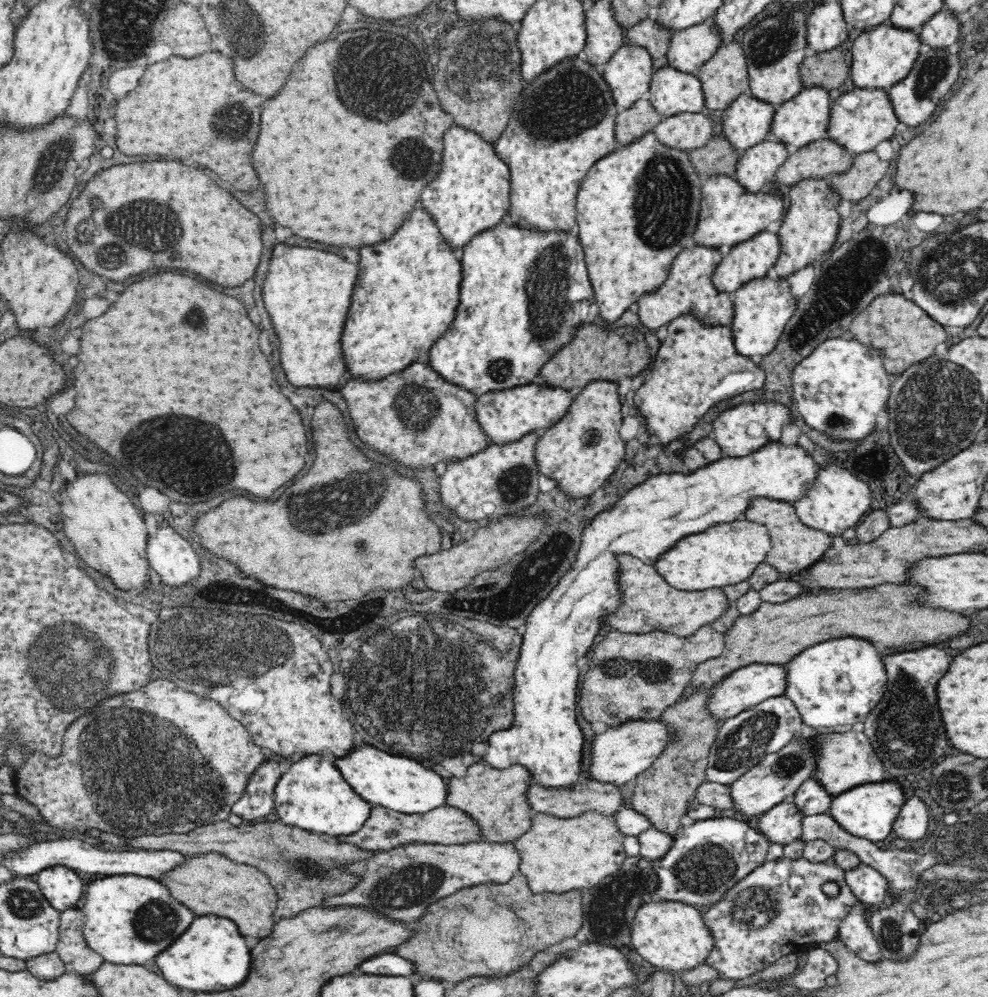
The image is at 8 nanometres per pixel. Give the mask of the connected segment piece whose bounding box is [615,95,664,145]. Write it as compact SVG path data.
M648 96L636 100L617 112L615 120L615 133L618 143L628 144L634 138L640 138L644 132L653 130L664 116L657 108L652 106Z

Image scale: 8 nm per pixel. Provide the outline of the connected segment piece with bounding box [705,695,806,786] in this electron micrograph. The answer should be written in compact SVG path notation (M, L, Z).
M788 695L767 698L764 702L727 718L719 728L707 758L707 780L730 785L738 776L756 766L762 756L772 754L795 740L805 726L797 704Z

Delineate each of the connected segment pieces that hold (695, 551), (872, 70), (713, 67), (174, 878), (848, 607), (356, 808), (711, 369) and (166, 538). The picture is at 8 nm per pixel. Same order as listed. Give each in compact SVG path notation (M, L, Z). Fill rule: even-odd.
M739 518L681 537L652 562L652 567L668 585L678 590L704 590L746 581L765 560L768 549L768 530L762 524Z
M887 19L876 24L870 30L865 30L856 36L852 44L852 65L849 82L851 85L865 88L882 88L891 86L894 82L902 80L919 56L922 41L918 29L900 28Z
M736 40L720 46L695 72L702 83L705 106L716 115L741 93L751 93L745 52Z
M210 850L206 854L192 854L172 870L164 872L158 878L164 888L172 894L172 898L180 900L190 912L214 914L230 918L242 936L262 938L272 928L272 910L276 908L277 894L270 879L250 865L240 864L225 854Z
M883 583L873 587L838 590L806 590L784 602L762 602L751 614L739 614L734 624L723 633L724 651L712 658L702 660L696 664L687 688L700 688L701 690L712 690L718 683L726 679L728 675L736 672L739 668L754 664L786 664L798 656L800 652L810 646L819 644L821 641L830 640L832 636L868 636L874 642L882 642L884 646L902 646L910 642L936 642L946 640L950 636L960 634L968 620L954 612L936 612L930 608L916 608L910 606L908 600L916 592L916 587L906 584Z
M305 754L292 759L290 768L276 785L275 808L282 822L326 836L352 834L362 826L370 812L370 804L356 795L336 765L319 754Z
M682 312L669 321L667 336L661 342L656 353L654 366L645 376L645 382L635 392L633 400L640 415L647 420L647 430L659 437L666 444L684 432L688 432L710 406L748 390L760 388L764 384L764 370L750 359L738 352L731 324L708 324L699 319L694 312Z
M158 524L156 528L156 534L147 533L146 540L146 556L149 566L152 566L154 570L158 573L158 576L163 583L169 586L180 586L186 583L186 580L192 580L198 576L198 556L194 554L192 546L174 530L170 528L168 524Z

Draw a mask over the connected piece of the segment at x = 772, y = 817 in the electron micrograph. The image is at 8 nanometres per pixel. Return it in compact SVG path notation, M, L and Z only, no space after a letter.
M788 800L760 815L752 824L758 833L768 839L769 845L778 844L784 848L801 838L802 817L794 803Z

